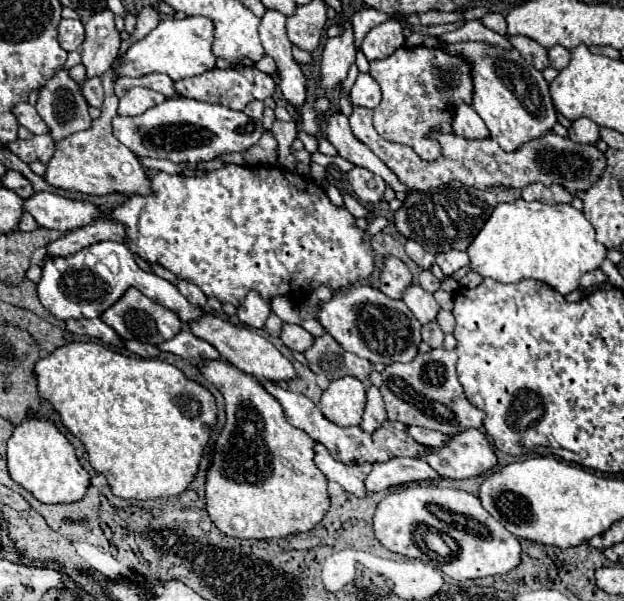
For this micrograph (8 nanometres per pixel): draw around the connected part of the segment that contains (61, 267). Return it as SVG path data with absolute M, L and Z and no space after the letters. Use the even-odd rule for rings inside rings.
M100 241L96 245L80 249L70 257L46 259L42 267L42 281L38 283L38 297L40 303L60 321L92 319L100 317L112 303L116 303L128 287L140 289L152 301L174 311L184 323L194 323L196 319L206 315L204 309L188 303L172 283L154 273L142 271L136 265L130 249L120 241Z

